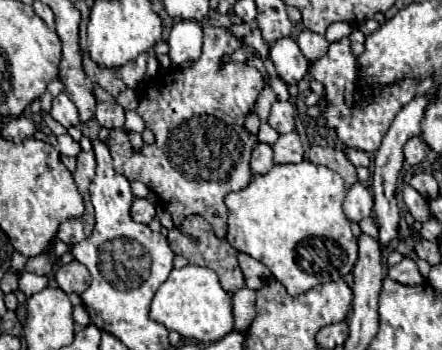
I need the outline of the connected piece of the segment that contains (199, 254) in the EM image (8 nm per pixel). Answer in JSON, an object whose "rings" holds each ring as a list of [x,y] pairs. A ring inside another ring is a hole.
{"rings":[[[189,215],[183,219],[183,223],[179,227],[173,227],[167,235],[169,239],[169,247],[177,253],[189,259],[189,263],[193,265],[201,265],[201,267],[209,267],[219,275],[219,281],[223,285],[223,289],[227,293],[235,293],[241,287],[245,287],[245,279],[243,273],[239,269],[237,263],[237,251],[227,243],[227,239],[217,239],[213,235],[213,229],[209,227],[209,223],[205,219],[201,219],[199,215]]]}

